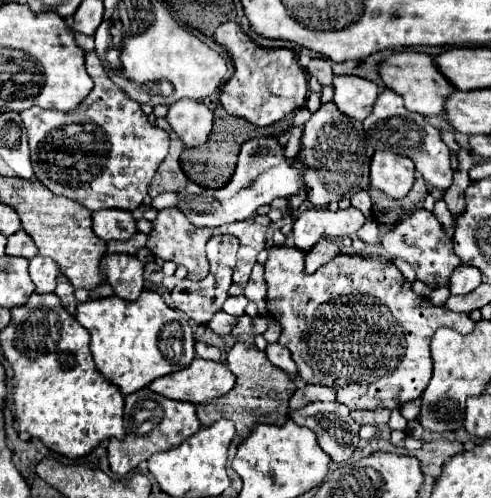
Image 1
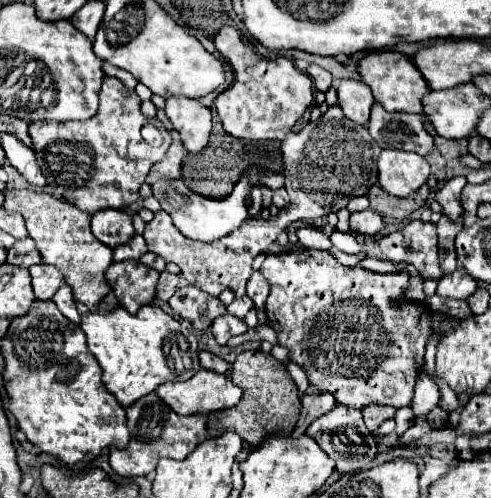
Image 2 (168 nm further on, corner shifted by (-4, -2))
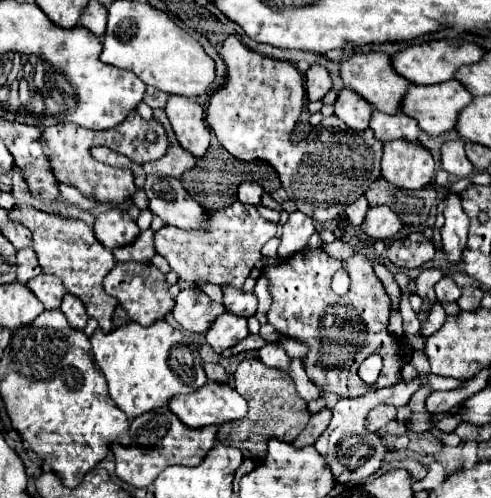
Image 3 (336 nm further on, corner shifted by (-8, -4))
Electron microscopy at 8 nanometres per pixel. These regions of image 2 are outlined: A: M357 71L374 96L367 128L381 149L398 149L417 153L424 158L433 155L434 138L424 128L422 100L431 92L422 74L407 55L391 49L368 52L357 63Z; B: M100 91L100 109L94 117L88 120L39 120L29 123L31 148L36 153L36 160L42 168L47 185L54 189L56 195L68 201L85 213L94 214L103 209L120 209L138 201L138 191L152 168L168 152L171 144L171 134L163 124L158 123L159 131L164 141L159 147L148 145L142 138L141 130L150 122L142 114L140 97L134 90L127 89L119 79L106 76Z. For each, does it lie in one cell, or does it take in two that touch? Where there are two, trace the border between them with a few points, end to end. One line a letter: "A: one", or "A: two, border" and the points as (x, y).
A: two, border (375, 102), (379, 102), (389, 112), (419, 113), (421, 115)
B: one

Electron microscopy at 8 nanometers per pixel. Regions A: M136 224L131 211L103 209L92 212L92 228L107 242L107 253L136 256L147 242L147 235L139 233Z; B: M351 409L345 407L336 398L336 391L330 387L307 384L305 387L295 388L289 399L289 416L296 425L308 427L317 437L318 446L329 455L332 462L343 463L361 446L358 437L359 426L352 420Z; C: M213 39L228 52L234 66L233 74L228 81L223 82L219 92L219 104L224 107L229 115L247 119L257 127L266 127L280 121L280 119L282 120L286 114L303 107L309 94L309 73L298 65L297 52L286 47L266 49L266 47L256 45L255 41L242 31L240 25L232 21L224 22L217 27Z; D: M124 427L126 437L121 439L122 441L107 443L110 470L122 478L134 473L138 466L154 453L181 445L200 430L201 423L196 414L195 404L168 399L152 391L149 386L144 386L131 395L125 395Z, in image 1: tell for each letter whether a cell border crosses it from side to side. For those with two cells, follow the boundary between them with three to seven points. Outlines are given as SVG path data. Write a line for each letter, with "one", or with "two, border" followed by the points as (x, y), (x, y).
A: two, border (137, 232), (129, 238), (110, 239), (107, 242)
B: two, border (337, 400), (313, 400), (289, 412)
C: one
D: one

